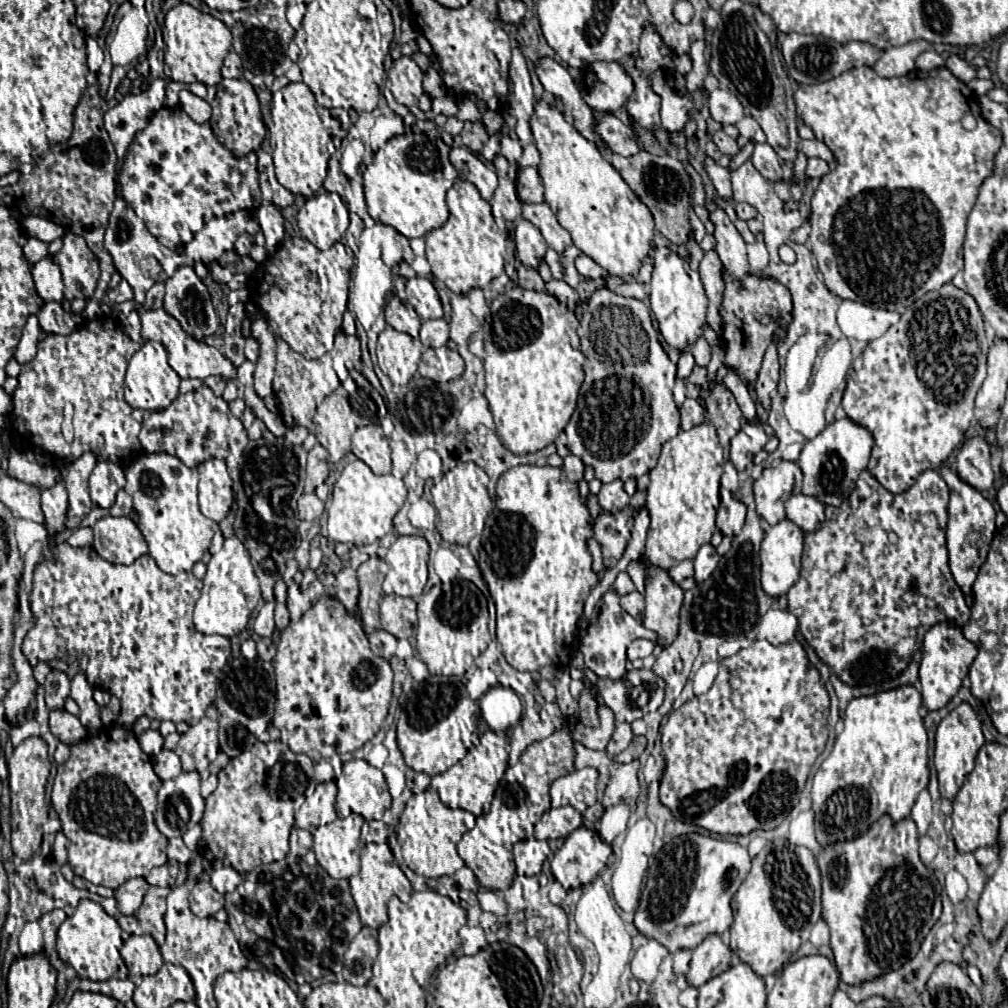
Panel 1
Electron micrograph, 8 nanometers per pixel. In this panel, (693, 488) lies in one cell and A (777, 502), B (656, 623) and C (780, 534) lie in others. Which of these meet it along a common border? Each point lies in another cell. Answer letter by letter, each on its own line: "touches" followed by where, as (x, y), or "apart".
A: apart
B: touches (654, 565)
C: apart

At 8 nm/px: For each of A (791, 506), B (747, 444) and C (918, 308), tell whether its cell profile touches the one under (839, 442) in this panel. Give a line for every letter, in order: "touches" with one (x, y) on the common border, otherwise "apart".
A: touches (814, 497)
B: apart
C: touches (866, 429)

